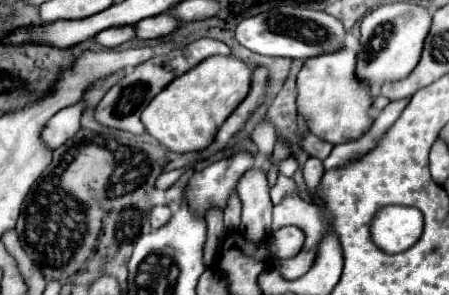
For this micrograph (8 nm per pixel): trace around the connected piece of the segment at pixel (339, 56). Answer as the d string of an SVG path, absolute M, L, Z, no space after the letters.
M349 48L337 50L333 54L323 54L305 60L297 76L297 116L303 128L331 144L345 144L345 140L355 140L367 132L373 124L373 96L355 76L355 52Z

